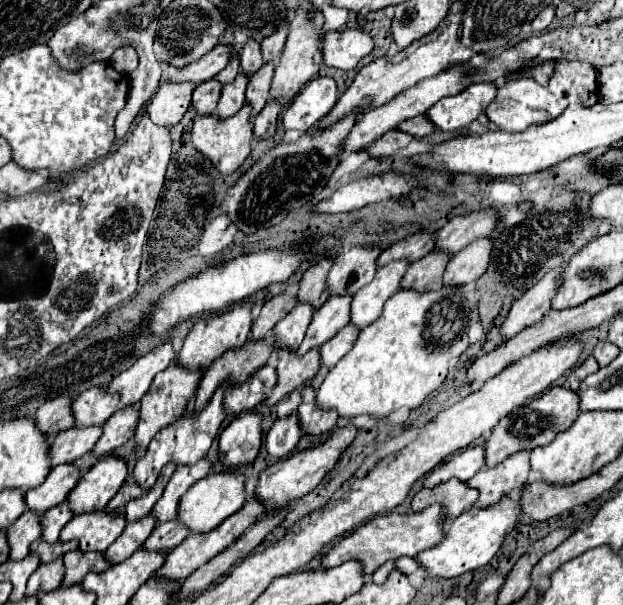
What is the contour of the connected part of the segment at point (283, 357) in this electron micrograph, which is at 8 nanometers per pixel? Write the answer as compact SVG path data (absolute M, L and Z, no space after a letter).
M280 350L278 352L278 382L272 390L272 394L264 400L266 406L278 404L282 398L286 398L290 392L294 392L298 386L308 386L312 378L316 376L320 368L320 354L318 350L310 350L304 358L298 358L296 352Z

